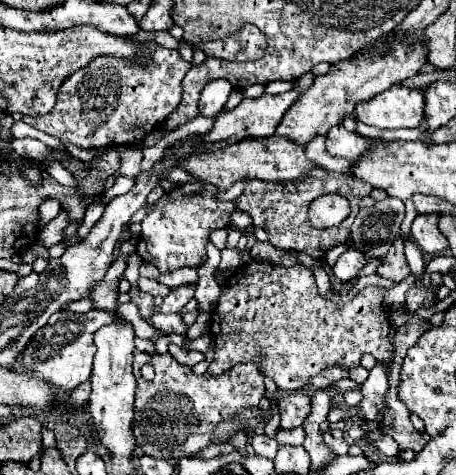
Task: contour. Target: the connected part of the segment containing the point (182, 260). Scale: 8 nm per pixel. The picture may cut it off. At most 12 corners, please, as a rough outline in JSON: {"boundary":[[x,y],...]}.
{"boundary":[[184,182],[146,204],[138,254],[160,272],[198,266],[234,202]]}

